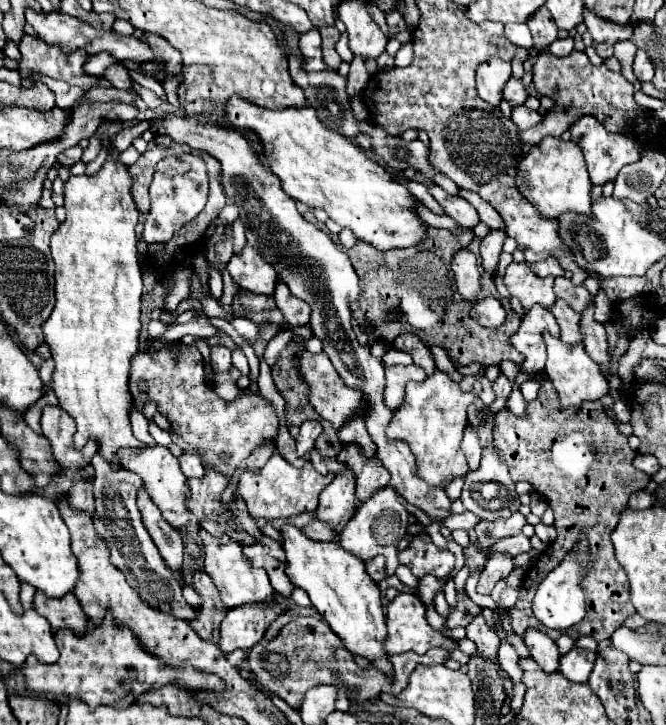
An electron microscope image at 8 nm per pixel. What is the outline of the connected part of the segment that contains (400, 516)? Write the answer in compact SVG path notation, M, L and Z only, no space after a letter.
M386 487L386 489L376 491L366 503L362 503L356 509L354 517L346 523L346 527L340 533L340 545L342 545L342 549L346 549L348 553L354 553L364 563L374 559L376 555L384 555L388 561L388 575L394 575L394 571L400 565L398 557L396 557L398 541L406 535L406 527L408 527L408 511L398 501L396 491L392 487Z

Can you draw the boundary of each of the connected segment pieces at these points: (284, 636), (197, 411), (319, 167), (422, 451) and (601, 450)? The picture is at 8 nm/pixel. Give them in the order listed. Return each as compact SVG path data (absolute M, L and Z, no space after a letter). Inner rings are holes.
M298 617L296 621L288 623L274 641L270 643L260 641L254 645L254 649L248 651L248 661L258 683L270 693L276 693L278 697L282 697L294 709L300 707L306 689L314 685L334 685L338 689L348 689L348 691L358 689L358 705L378 697L380 693L398 695L407 687L408 677L416 665L443 664L449 658L450 652L443 648L430 649L424 655L416 655L416 653L393 655L390 661L396 671L396 679L394 684L388 685L386 677L380 675L380 670L374 665L370 664L370 667L365 670L360 669L354 663L354 655L344 649L338 635L332 633L332 629L322 619L314 619L314 617Z
M184 345L182 353L182 357L176 357L174 349L162 349L156 355L138 353L132 359L130 393L134 397L134 405L156 401L158 411L172 421L176 435L186 441L200 457L212 457L212 467L218 473L232 477L240 461L246 459L258 445L276 439L278 417L274 407L270 401L254 393L244 393L238 399L226 403L206 381L200 351L194 345ZM220 453L230 453L228 465L220 461Z
M232 97L226 103L226 115L234 127L250 129L260 137L268 167L280 177L284 191L292 199L324 209L332 221L342 229L350 229L356 239L380 251L414 247L426 239L426 225L418 215L420 203L406 185L398 183L388 169L368 159L348 137L326 129L314 109L272 111Z
M436 371L424 383L408 383L406 387L406 403L394 413L388 425L388 437L410 445L418 461L416 475L430 487L446 487L456 477L466 477L468 473L460 441L466 427L466 409L472 399L472 393L462 393L460 385L442 371Z
M542 379L540 393L542 395L538 395L538 399L526 405L524 417L516 417L514 413L506 411L496 413L494 445L500 453L500 459L508 465L512 481L532 483L532 487L550 503L556 517L554 527L558 529L558 539L540 555L536 567L526 573L518 601L512 609L508 609L510 625L518 637L524 637L528 627L542 629L552 639L562 635L560 631L548 631L546 627L540 627L530 611L530 603L534 589L544 581L546 573L562 563L562 559L578 543L578 537L584 533L590 545L592 561L592 569L580 581L582 591L586 593L586 617L573 627L579 631L566 631L566 635L574 641L580 635L590 635L596 641L610 639L624 619L636 613L628 595L628 579L614 557L610 533L614 531L614 525L618 525L618 517L622 507L628 503L628 497L634 491L646 487L650 477L646 473L638 473L632 467L636 451L628 445L628 437L624 437L616 423L606 415L600 401L584 403L580 409L560 409L558 393L554 393L554 387L548 379Z

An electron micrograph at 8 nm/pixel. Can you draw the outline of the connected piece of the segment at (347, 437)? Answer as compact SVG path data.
M352 417L352 419L338 431L338 439L340 439L342 445L356 445L366 459L374 457L374 453L376 453L374 441L372 441L372 437L368 435L366 425L364 425L364 421L362 421L360 417Z

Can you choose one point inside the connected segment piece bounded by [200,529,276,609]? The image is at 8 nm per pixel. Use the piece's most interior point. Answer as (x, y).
(240, 584)

